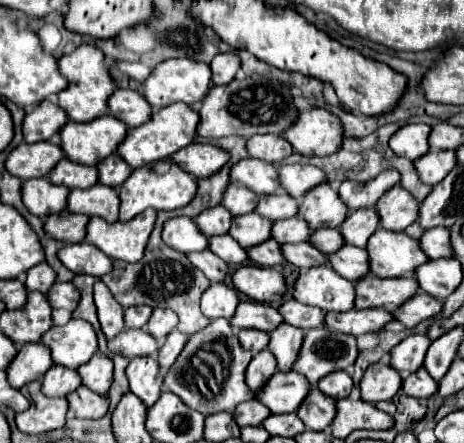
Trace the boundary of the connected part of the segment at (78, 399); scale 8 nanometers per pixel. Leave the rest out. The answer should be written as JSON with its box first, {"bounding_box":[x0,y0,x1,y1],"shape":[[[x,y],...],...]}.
{"bounding_box":[66,387,108,419],"shape":[[[78,387],[74,393],[68,393],[66,399],[68,399],[68,407],[80,419],[98,419],[108,409],[108,399],[92,393],[86,387]]]}

